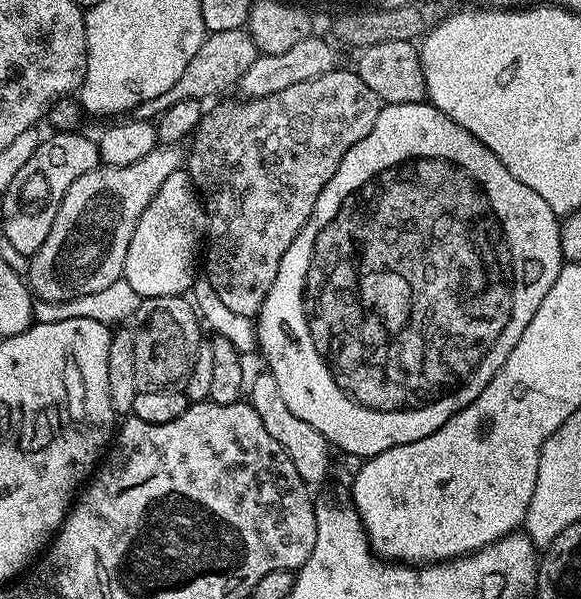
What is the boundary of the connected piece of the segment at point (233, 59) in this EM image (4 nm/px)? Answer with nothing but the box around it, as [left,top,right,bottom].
[131,28,258,122]

